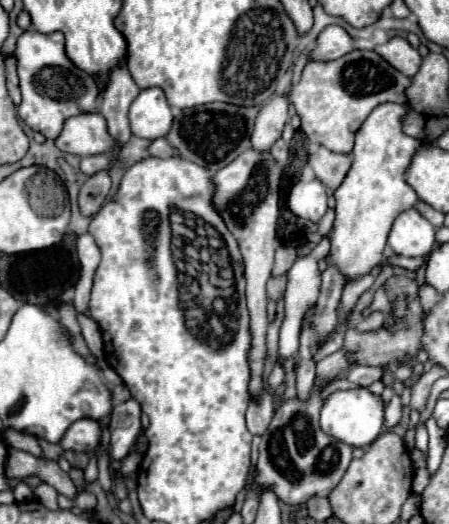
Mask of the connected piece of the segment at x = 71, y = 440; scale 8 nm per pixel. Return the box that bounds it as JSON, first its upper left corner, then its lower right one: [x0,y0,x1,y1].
[61,418,101,452]

